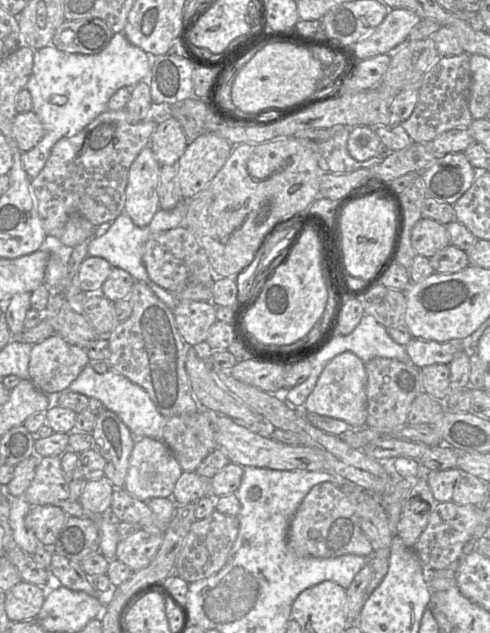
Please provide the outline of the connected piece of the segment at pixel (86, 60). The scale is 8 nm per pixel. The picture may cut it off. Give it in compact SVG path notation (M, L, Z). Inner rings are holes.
M123 31L115 33L107 47L95 55L67 53L51 44L36 50L26 89L32 97L32 111L40 117L46 134L36 146L21 154L22 165L28 176L33 179L41 172L57 141L75 136L106 112L108 101L116 91L147 81L152 59L153 56L131 44Z

